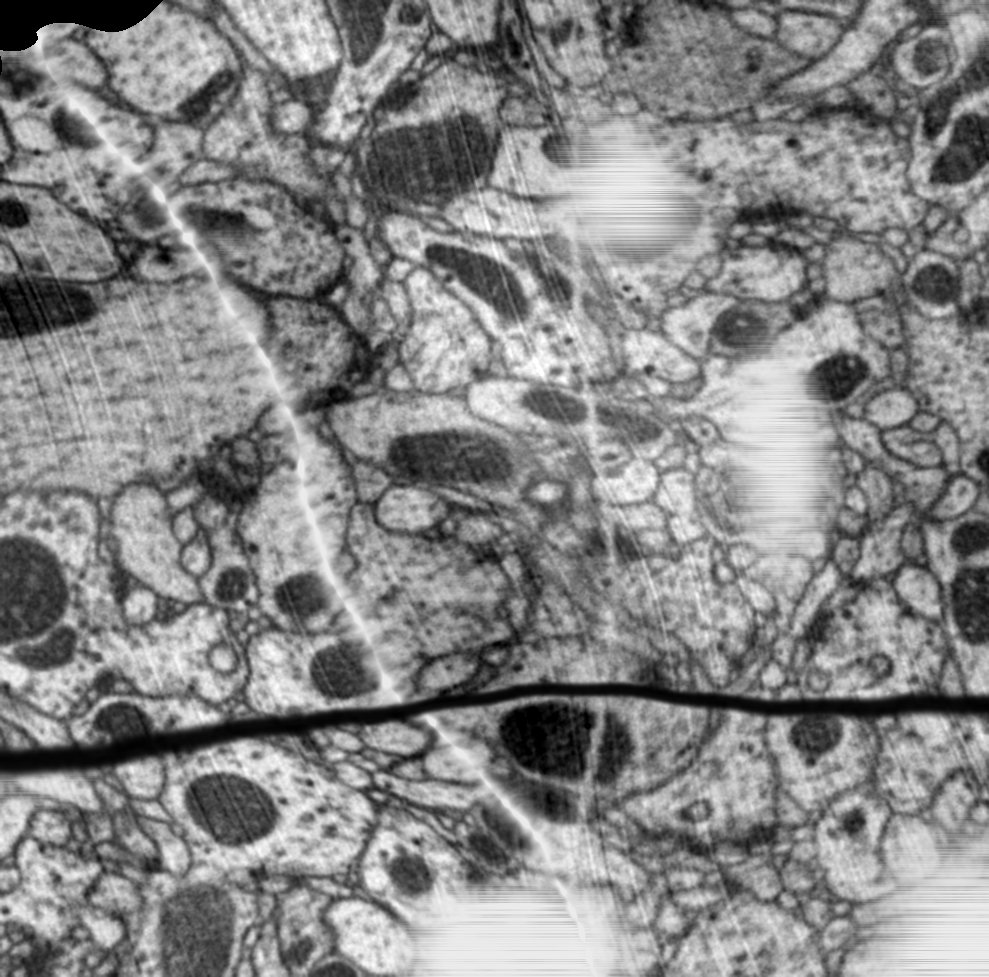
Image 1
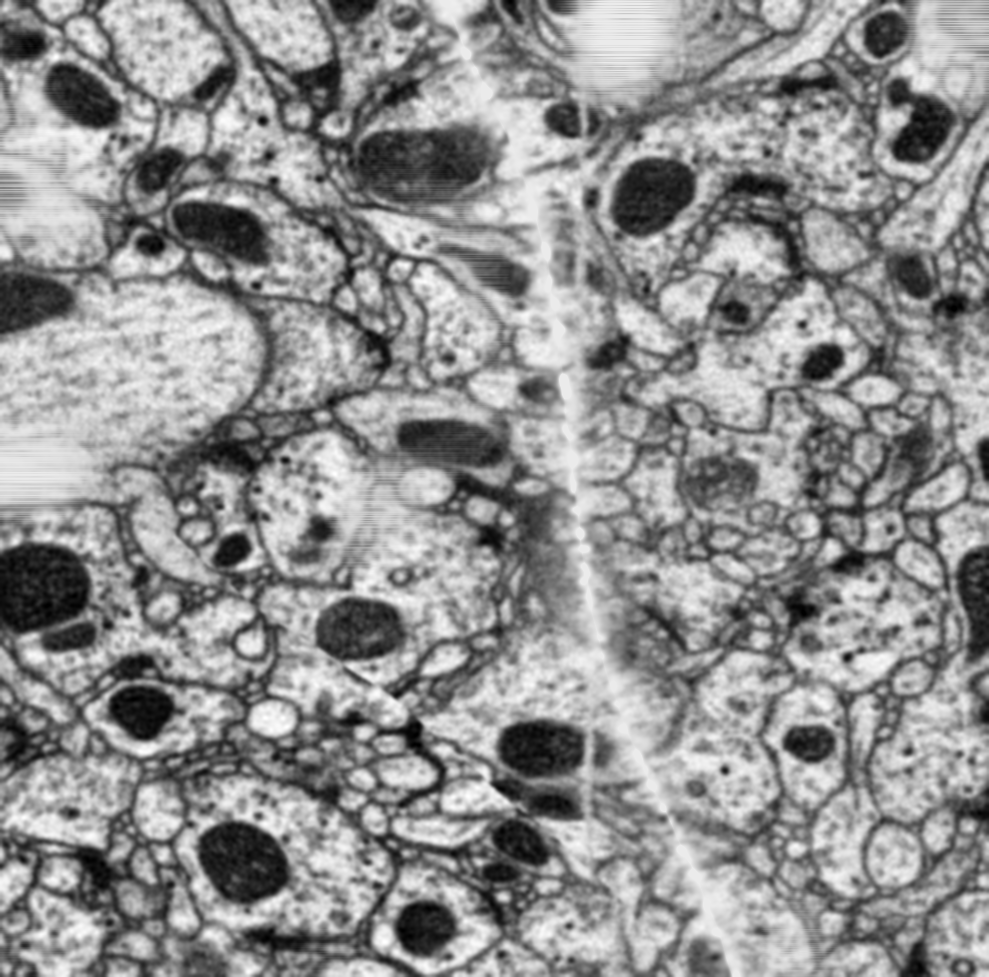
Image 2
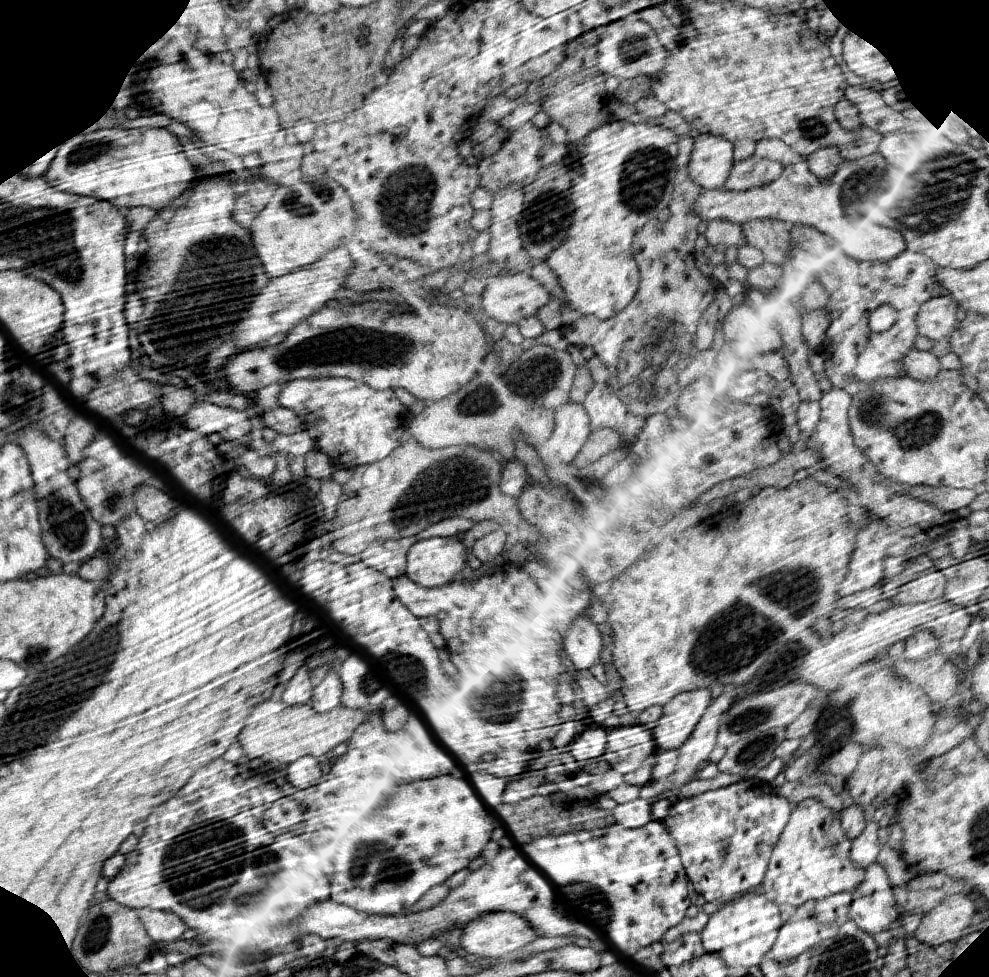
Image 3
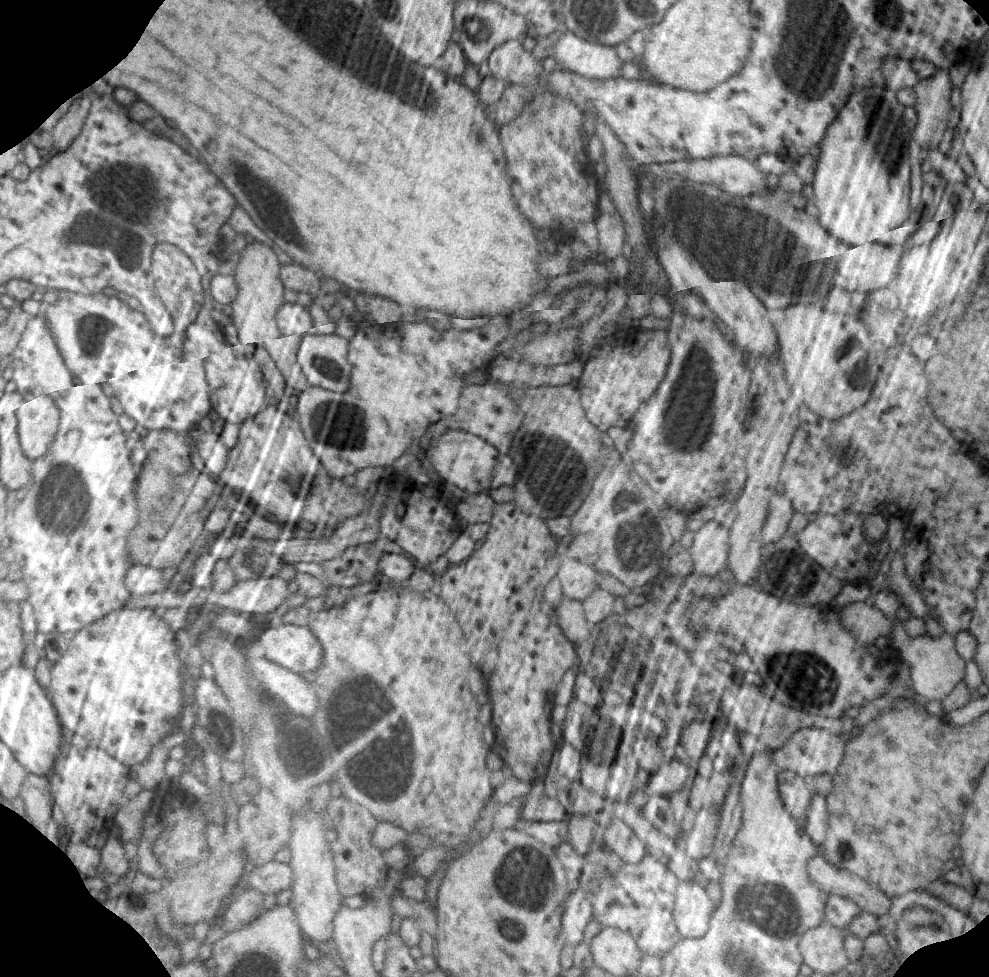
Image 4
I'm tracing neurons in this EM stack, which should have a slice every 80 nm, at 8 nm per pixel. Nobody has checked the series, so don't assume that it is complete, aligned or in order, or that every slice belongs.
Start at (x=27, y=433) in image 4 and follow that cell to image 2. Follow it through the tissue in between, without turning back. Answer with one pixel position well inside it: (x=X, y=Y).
(x=158, y=812)

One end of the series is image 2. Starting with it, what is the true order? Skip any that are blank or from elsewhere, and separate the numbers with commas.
2, 1, 3, 4

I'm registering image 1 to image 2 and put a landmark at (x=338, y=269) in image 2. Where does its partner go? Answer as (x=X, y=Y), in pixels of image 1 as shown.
(x=332, y=268)

